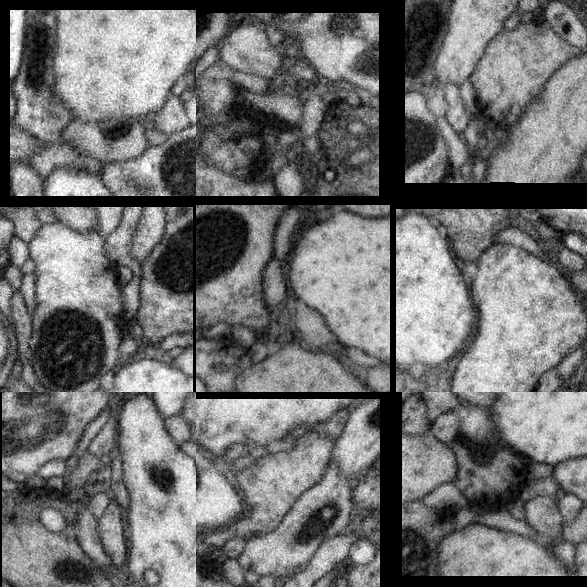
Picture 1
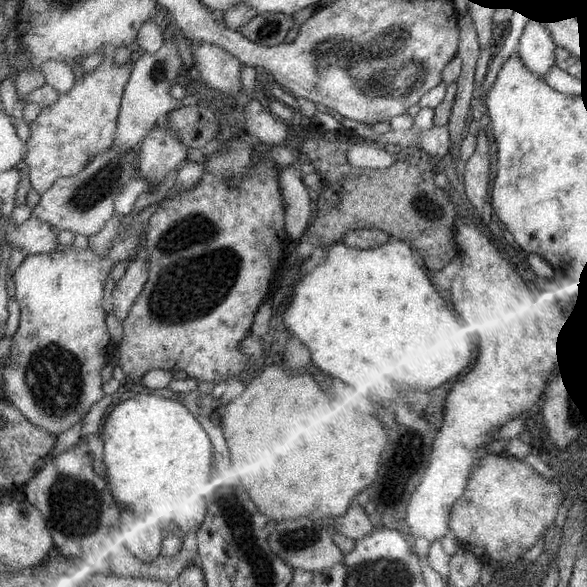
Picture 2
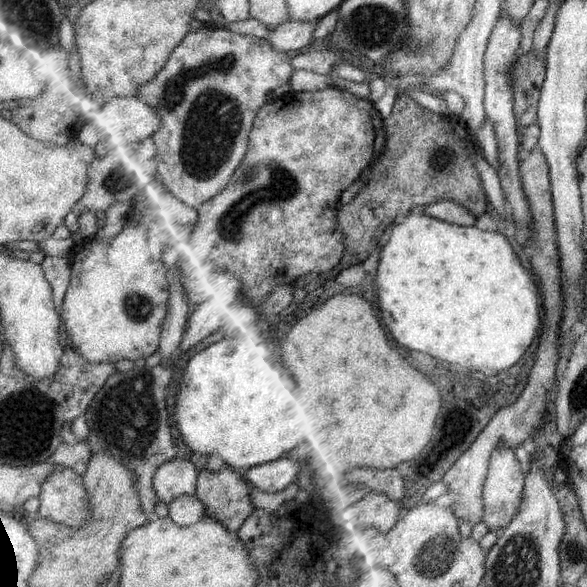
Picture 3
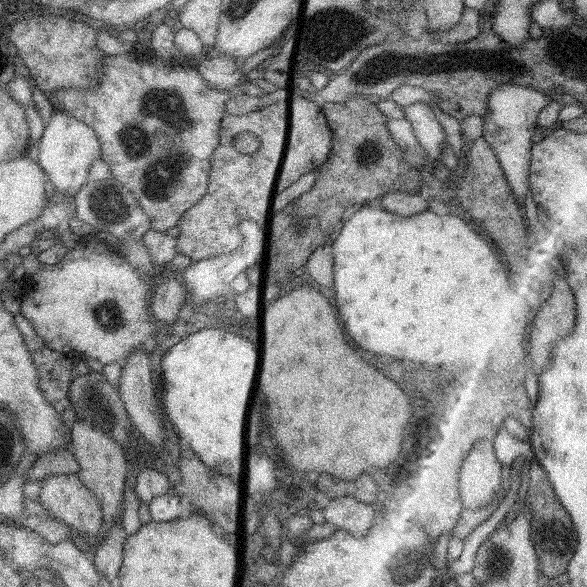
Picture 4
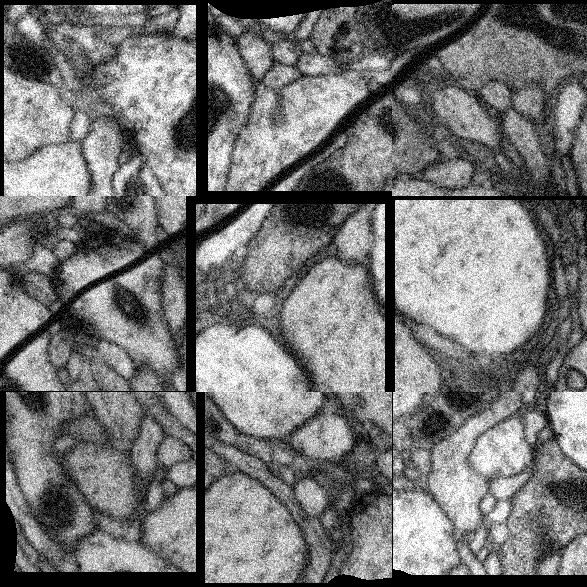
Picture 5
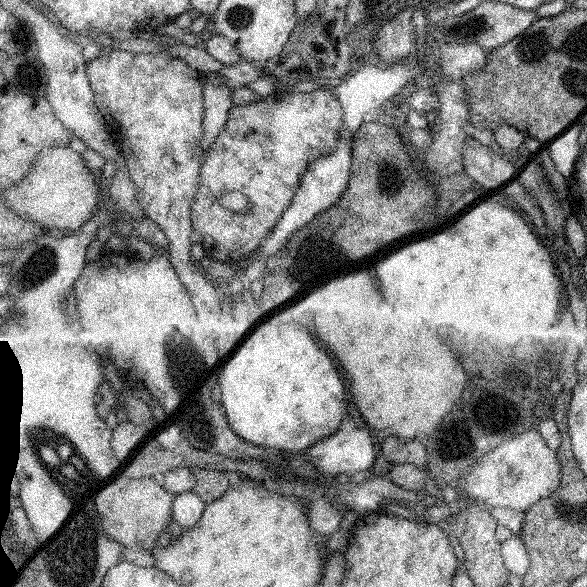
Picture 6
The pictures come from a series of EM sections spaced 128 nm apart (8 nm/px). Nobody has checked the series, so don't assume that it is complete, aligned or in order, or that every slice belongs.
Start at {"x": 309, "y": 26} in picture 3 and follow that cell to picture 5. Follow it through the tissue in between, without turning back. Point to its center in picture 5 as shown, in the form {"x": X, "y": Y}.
{"x": 257, "y": 54}

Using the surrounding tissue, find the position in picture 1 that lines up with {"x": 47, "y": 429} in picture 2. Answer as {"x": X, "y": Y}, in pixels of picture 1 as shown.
{"x": 57, "y": 389}

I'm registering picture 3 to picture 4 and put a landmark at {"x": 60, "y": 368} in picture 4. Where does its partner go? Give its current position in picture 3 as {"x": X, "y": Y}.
{"x": 98, "y": 371}

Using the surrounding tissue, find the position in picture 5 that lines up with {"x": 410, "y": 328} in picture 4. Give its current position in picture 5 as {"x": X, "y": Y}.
{"x": 442, "y": 305}

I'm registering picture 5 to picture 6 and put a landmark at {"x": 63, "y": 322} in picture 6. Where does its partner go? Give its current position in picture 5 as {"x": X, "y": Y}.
{"x": 51, "y": 286}

